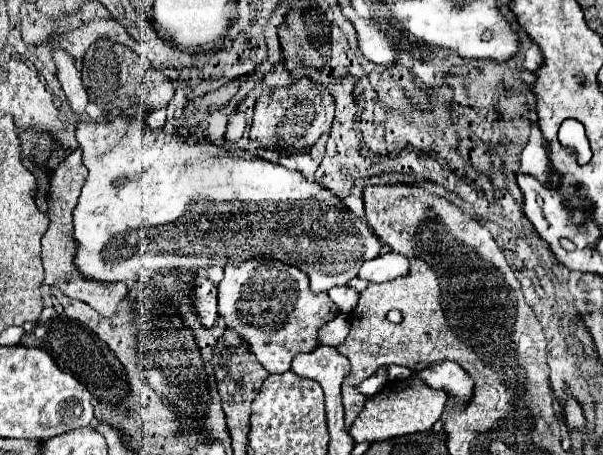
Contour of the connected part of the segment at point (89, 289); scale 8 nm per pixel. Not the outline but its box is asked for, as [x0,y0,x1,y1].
[42,150,128,316]

